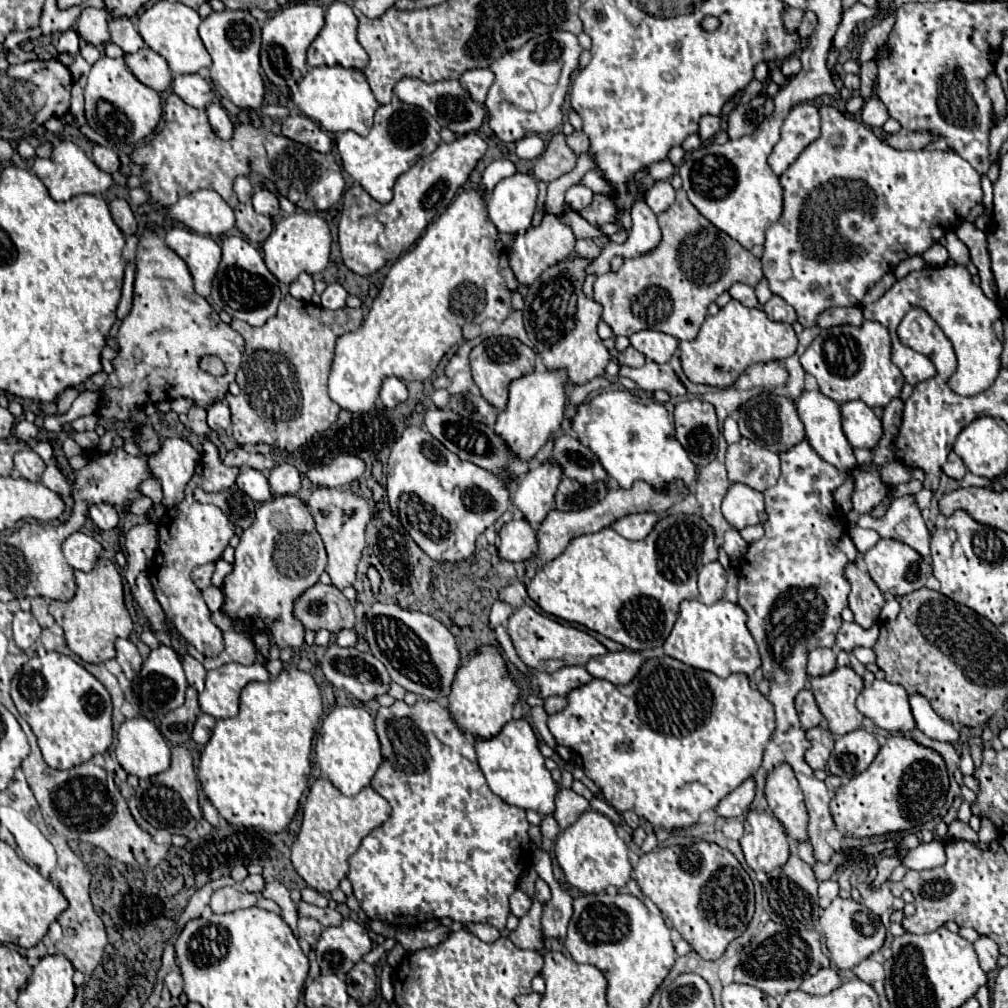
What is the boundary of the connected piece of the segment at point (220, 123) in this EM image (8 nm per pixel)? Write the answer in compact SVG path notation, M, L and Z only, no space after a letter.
M210 104L206 108L206 112L208 112L208 122L210 122L210 128L214 130L214 134L218 134L218 138L222 138L222 140L230 140L234 134L234 126L232 126L228 112L220 104Z

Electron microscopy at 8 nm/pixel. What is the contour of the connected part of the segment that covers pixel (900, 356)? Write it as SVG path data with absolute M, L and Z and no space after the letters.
M954 264L944 266L942 270L918 270L910 272L906 278L896 280L896 284L874 304L864 308L864 318L872 322L880 322L888 328L892 336L892 360L902 370L908 384L918 384L922 380L928 380L936 374L936 368L932 360L924 354L918 354L904 346L896 334L896 328L900 326L902 318L910 312L910 308L922 308L928 312L928 316L942 328L946 338L952 342L956 358L958 358L958 370L950 376L948 386L962 394L972 396L992 386L994 378L1000 370L1000 352L1002 342L996 338L992 322L1002 314L1000 306L996 302L990 302L982 288L972 282L972 276L966 266Z

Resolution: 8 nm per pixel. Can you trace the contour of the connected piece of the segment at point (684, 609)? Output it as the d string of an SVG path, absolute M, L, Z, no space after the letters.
M684 600L680 604L680 616L674 624L672 634L664 642L664 652L698 670L726 678L730 674L746 674L748 678L760 668L760 654L752 634L746 628L746 614L738 604L718 600L706 606L698 600Z

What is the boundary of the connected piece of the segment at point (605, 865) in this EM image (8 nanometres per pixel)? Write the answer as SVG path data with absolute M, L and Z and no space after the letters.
M592 808L586 810L586 814L582 814L574 822L574 826L560 832L554 854L568 884L572 884L582 892L596 894L596 892L604 892L606 886L622 888L630 880L632 866L628 862L628 846L620 838L616 824L598 810Z

